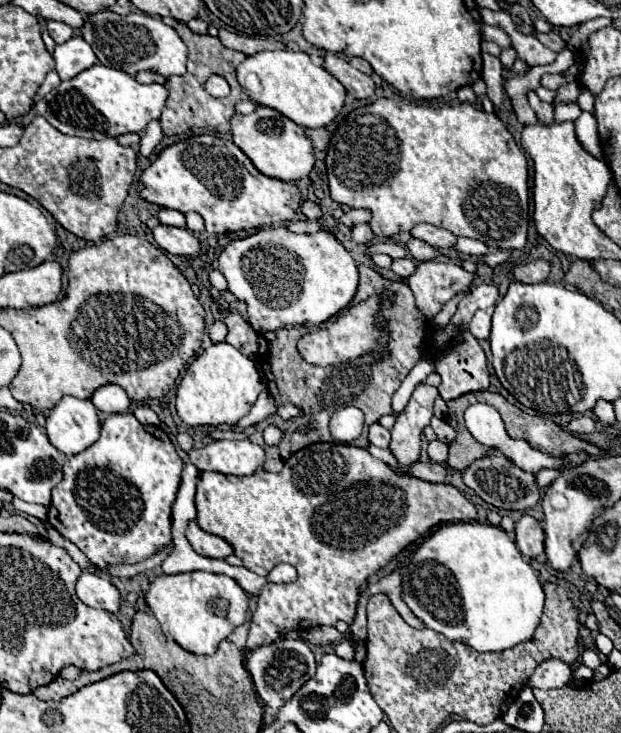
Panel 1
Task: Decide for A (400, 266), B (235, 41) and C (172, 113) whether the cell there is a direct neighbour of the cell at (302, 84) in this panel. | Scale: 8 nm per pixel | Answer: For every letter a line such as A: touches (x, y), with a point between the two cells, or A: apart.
A: apart
B: touches (265, 49)
C: touches (238, 81)

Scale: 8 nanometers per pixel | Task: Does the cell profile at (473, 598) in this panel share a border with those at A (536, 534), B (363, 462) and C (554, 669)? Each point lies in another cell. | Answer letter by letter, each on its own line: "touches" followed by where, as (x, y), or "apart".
A: touches (520, 551)
B: touches (443, 524)
C: apart

